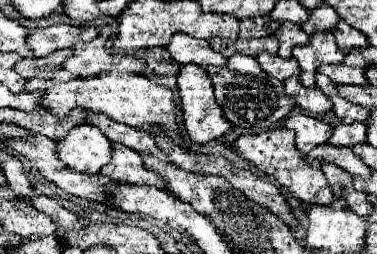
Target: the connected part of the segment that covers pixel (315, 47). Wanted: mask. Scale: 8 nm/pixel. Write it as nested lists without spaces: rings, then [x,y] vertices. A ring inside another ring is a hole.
[[[316,32],[310,36],[310,44],[304,48],[294,48],[294,58],[298,60],[302,74],[300,82],[306,88],[314,88],[314,74],[318,74],[320,64],[340,64],[344,62],[344,52],[336,46],[332,32]]]

